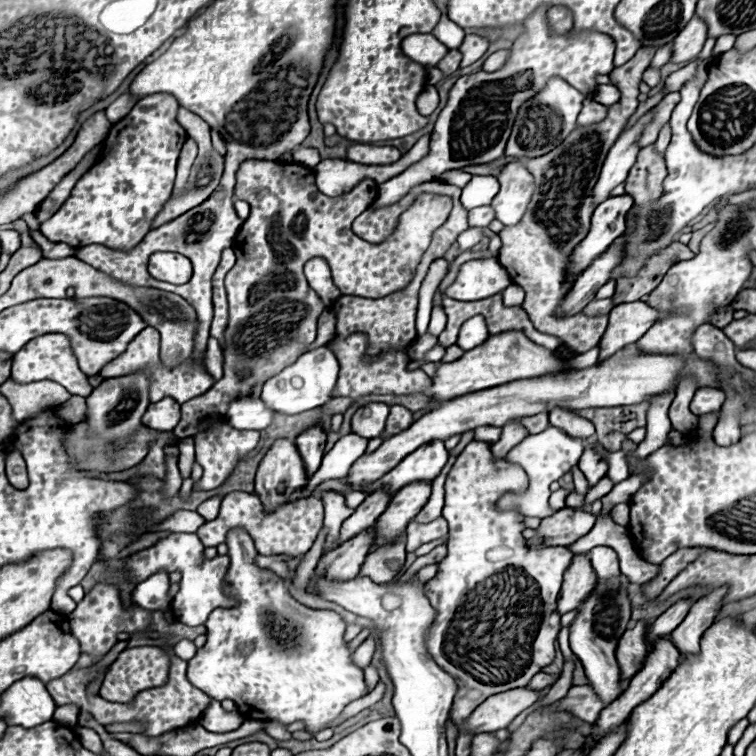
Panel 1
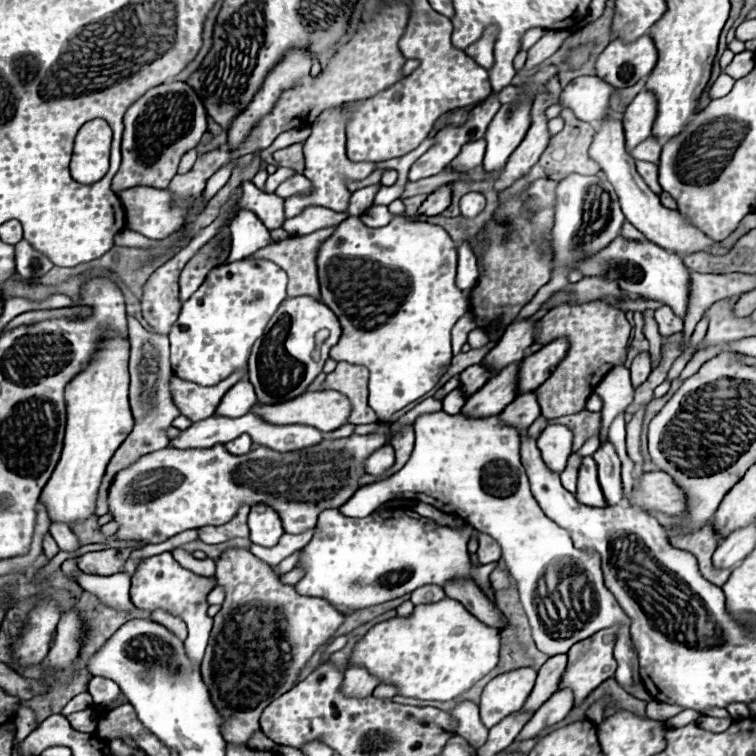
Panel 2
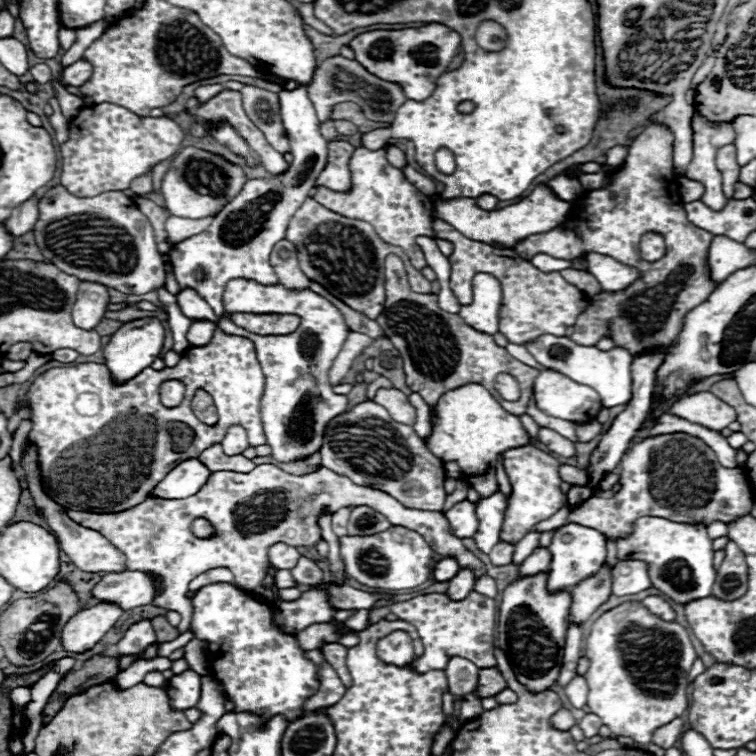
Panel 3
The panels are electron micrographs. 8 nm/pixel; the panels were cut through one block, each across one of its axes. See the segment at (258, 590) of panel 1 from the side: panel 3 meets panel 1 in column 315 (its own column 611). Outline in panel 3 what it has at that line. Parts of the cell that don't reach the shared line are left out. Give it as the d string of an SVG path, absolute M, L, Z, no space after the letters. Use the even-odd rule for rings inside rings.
M624 602L604 612L592 624L590 636L586 638L584 656L590 660L590 668L584 674L590 688L588 708L612 730L612 734L628 736L646 746L650 744L652 732L656 728L672 722L674 718L680 718L688 708L688 672L696 660L690 634L676 622L654 618L654 614L650 614L642 602Z

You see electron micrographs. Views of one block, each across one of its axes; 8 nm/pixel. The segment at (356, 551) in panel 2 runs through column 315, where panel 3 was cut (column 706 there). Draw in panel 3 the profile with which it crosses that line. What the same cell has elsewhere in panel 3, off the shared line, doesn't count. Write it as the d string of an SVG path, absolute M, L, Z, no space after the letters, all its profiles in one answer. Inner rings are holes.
M644 516L636 520L634 534L626 540L618 540L616 546L620 560L648 562L652 586L658 588L662 594L666 594L670 600L678 604L686 604L690 600L706 598L712 594L712 584L716 578L716 570L712 566L714 550L704 526L694 528L664 518Z

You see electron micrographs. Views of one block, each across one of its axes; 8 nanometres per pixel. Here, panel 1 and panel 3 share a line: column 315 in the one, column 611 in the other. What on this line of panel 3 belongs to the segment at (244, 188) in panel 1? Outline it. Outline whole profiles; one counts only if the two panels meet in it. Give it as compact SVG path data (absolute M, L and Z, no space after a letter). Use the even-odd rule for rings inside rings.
M646 126L646 130L634 140L634 198L628 198L630 194L618 198L608 188L590 190L582 200L572 204L568 218L556 226L556 230L532 234L514 246L516 254L528 262L536 254L576 260L586 258L588 252L596 252L640 270L638 280L624 290L600 292L590 298L588 310L580 314L574 334L570 336L582 346L594 346L602 338L612 338L616 346L628 350L632 356L666 348L680 332L686 312L704 302L718 286L710 278L710 266L706 260L714 236L696 228L686 218L684 204L678 194L672 144L674 134L668 126ZM646 232L656 232L666 240L664 258L656 262L642 260L638 246Z

